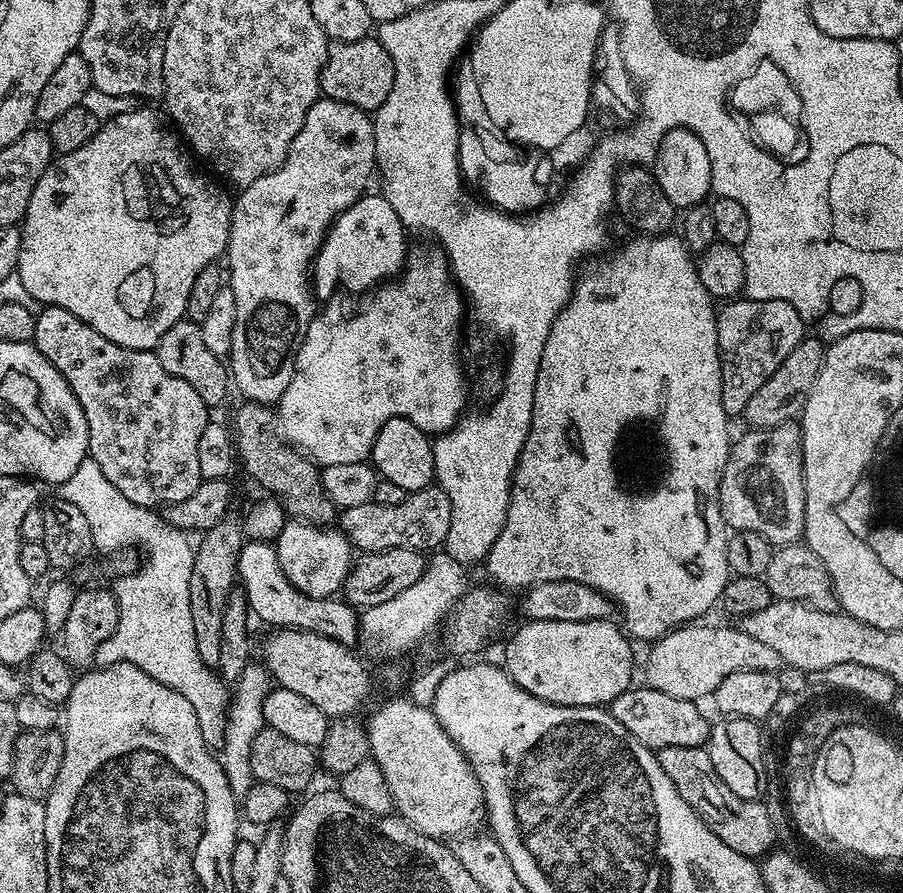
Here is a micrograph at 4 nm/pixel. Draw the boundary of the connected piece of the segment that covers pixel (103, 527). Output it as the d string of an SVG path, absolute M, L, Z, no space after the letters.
M91 458L84 460L82 466L78 466L78 470L74 470L74 474L70 474L70 478L66 478L66 482L62 486L62 499L68 503L73 503L74 506L78 506L79 510L86 516L87 525L90 526L90 531L93 535L93 542L97 549L112 548L111 550L119 549L121 546L136 546L132 544L153 544L156 549L148 556L148 561L143 561L142 566L137 567L135 572L131 572L128 576L120 576L117 579L116 588L114 587L114 595L116 597L116 605L118 606L118 626L116 632L106 642L102 642L102 646L98 646L96 651L96 660L101 665L106 664L133 664L138 666L142 670L146 670L146 674L150 674L150 678L154 678L158 682L162 682L166 686L170 686L174 690L178 690L180 694L195 710L195 714L198 715L199 729L202 733L202 740L206 742L209 751L220 752L224 746L224 734L226 732L226 722L228 718L228 708L230 701L230 690L225 684L224 680L220 678L219 673L211 668L205 666L202 662L202 658L198 654L198 646L194 641L194 622L190 622L190 570L192 569L192 558L194 555L194 544L185 533L180 529L170 526L166 523L163 515L160 515L157 511L151 508L140 508L134 502L130 502L130 498L126 498L126 494L122 494L122 490L118 490L118 486L114 486L114 482L110 482L110 478L106 478L102 474L102 469L98 467L98 462L94 462Z

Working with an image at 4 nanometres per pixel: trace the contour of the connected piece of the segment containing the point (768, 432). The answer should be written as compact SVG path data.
M789 422L773 428L745 431L740 441L728 450L726 470L720 483L720 509L725 525L737 532L757 532L773 546L797 543L804 534L808 489L804 478L804 438L800 425Z

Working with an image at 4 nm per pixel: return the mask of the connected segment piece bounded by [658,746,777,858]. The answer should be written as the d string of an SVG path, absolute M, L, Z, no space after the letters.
M670 746L659 749L658 755L662 770L670 774L678 794L686 798L688 805L710 826L710 830L714 830L714 834L718 834L718 838L722 838L722 842L726 842L726 846L730 846L730 850L738 850L743 856L763 858L777 847L776 824L767 806L760 804L759 799L738 798L738 794L718 778L718 770L714 770L714 762L710 762L707 747Z

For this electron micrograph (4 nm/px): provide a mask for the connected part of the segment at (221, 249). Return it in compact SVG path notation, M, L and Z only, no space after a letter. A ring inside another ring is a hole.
M137 106L126 114L118 114L114 118L103 121L98 134L94 134L94 138L90 138L86 146L65 156L57 155L52 163L46 166L42 178L38 178L38 186L34 186L34 194L30 194L30 206L26 206L26 214L19 225L20 257L16 267L16 272L22 278L22 286L26 286L27 292L34 294L40 305L70 310L74 318L98 330L102 338L110 338L110 342L123 348L143 352L155 350L162 334L166 334L166 330L170 330L174 322L185 319L190 302L190 290L194 287L194 278L198 278L198 274L202 274L206 266L217 263L227 253L234 203L233 197L231 195L228 197L215 184L217 181L211 175L203 176L192 165L193 157L182 147L181 137L169 127L165 117L163 115L160 117L158 113L151 112L148 108L151 107Z

